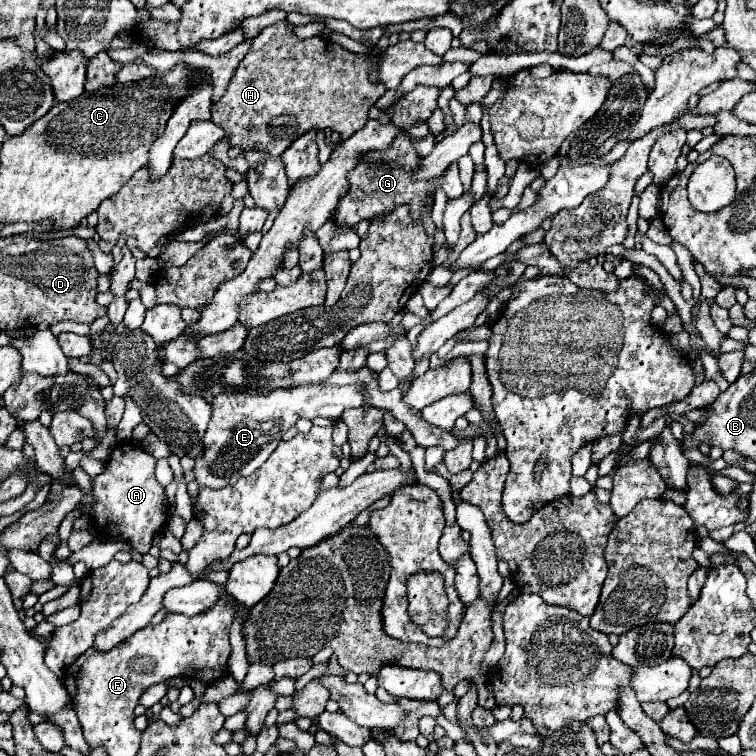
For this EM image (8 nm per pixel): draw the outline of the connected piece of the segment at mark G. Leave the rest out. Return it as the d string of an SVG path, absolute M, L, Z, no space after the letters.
M399 133L391 145L391 149L369 151L361 155L361 163L347 175L351 189L345 199L341 199L339 209L333 213L335 221L343 227L357 227L363 219L377 219L397 205L409 203L413 219L419 219L419 213L427 201L427 187L431 181L415 181L411 179L411 171L419 165L419 155L413 149L413 143L407 133Z

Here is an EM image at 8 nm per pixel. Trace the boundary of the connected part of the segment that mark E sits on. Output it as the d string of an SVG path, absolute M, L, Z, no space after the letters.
M301 385L291 389L273 389L267 395L243 395L243 393L219 393L213 397L213 415L201 437L201 455L195 459L195 479L199 485L221 489L227 479L225 473L243 473L245 477L259 469L267 457L277 449L285 431L297 423L297 419L315 419L339 415L347 407L361 407L359 387L323 387Z

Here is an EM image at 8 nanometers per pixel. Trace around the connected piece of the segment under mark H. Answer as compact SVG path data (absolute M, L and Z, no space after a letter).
M289 21L275 23L261 31L253 43L245 59L239 63L227 93L223 99L213 105L213 121L223 127L227 135L231 135L231 147L241 147L249 151L251 147L259 147L259 151L271 151L271 155L281 155L295 139L311 129L331 129L341 135L341 139L349 139L359 129L365 127L369 119L369 109L375 107L377 99L387 91L383 83L369 81L369 67L373 61L367 55L351 53L337 43L325 41L321 37L311 37L299 41L293 33L293 25Z

